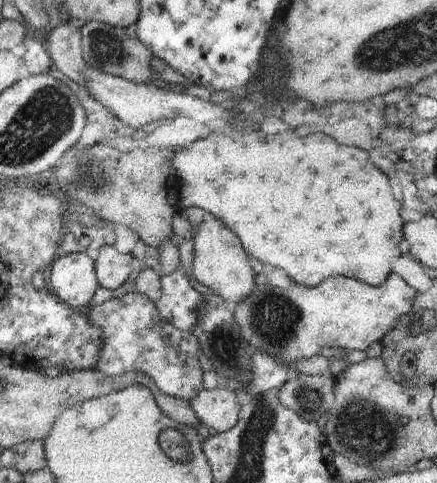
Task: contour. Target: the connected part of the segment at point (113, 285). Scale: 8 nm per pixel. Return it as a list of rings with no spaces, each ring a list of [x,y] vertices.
[[[116,245],[100,249],[96,262],[101,288],[116,292],[123,287],[136,270],[133,267],[133,258],[134,254],[121,253]]]

